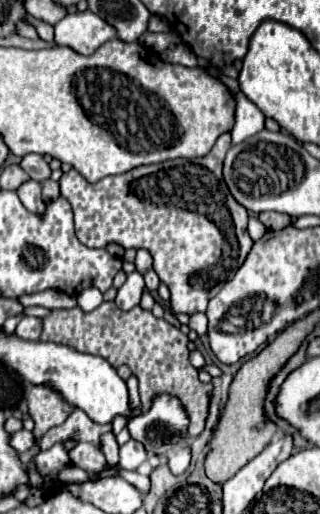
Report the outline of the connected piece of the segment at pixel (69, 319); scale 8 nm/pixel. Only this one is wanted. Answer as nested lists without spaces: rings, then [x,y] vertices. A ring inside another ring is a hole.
[[[104,301],[90,313],[84,313],[80,307],[54,309],[48,317],[44,317],[40,341],[54,341],[74,347],[80,353],[104,357],[112,367],[128,365],[132,375],[138,377],[138,391],[144,411],[150,409],[154,397],[168,393],[182,401],[182,407],[190,419],[188,435],[196,437],[204,429],[208,415],[208,391],[212,385],[200,383],[198,369],[188,361],[188,337],[168,321],[156,319],[150,311],[134,307],[120,313],[114,301]]]

